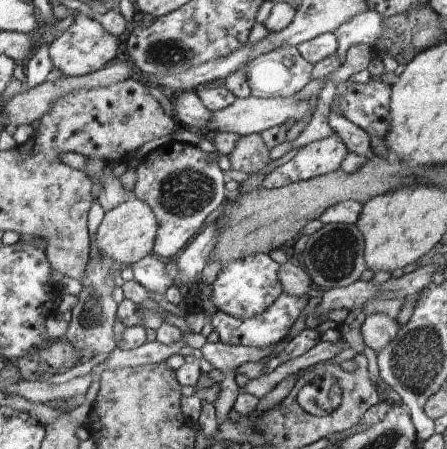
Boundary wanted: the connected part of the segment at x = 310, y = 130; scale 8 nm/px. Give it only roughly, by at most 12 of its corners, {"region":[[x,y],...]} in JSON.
{"region":[[326,80],[315,110],[292,148],[334,134],[328,124],[335,85]]}

